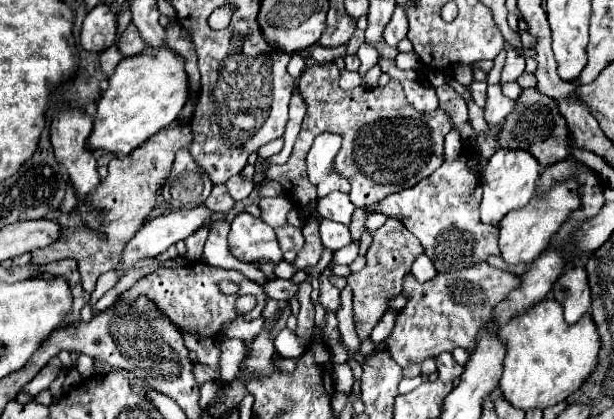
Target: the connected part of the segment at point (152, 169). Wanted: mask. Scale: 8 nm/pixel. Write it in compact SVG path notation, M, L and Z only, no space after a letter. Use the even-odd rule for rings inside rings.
M173 122L169 128L155 134L151 140L147 140L143 146L135 148L131 154L127 154L123 158L115 156L109 162L107 178L89 196L91 206L105 210L105 216L103 216L105 224L101 224L99 220L95 220L93 214L89 214L91 212L89 204L79 204L79 208L71 216L63 214L59 218L59 224L63 226L63 236L55 244L41 248L41 250L35 250L31 254L33 256L31 264L49 264L49 262L55 262L61 258L73 258L79 264L83 288L85 288L85 292L91 294L97 278L103 272L115 270L119 266L121 252L125 250L125 244L135 236L135 232L147 222L149 214L153 212L157 190L169 178L175 154L181 148L189 148L191 142L193 142L193 132L191 132L189 124ZM95 232L103 232L107 236L107 240L101 240Z

